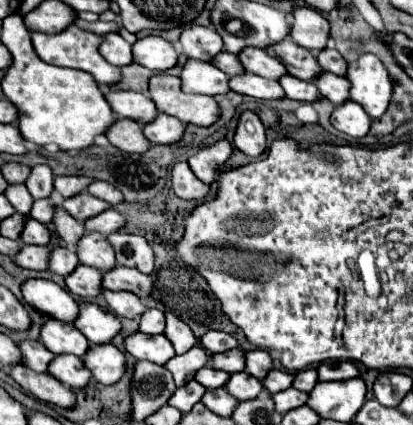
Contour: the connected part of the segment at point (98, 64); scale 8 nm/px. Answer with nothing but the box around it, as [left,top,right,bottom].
[32,25,120,83]

